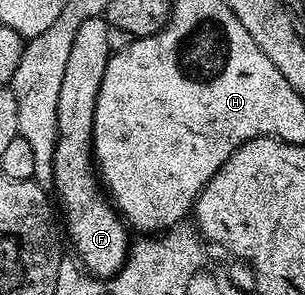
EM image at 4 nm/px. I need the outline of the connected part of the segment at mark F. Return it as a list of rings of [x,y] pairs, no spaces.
[[[106,18],[86,19],[73,37],[69,59],[65,64],[60,96],[57,97],[56,141],[52,155],[53,191],[59,194],[59,203],[67,214],[67,235],[79,254],[78,262],[95,277],[118,275],[129,258],[128,224],[119,220],[120,212],[113,206],[110,198],[107,200],[99,192],[100,184],[97,179],[95,184],[95,179],[91,176],[95,106],[107,62],[111,60],[112,54]]]

